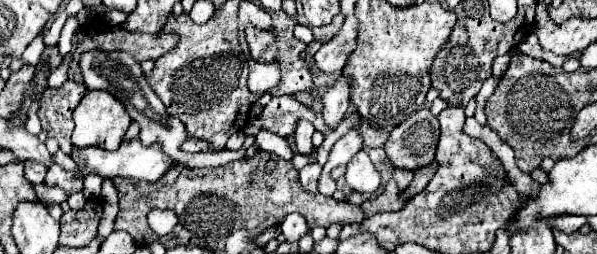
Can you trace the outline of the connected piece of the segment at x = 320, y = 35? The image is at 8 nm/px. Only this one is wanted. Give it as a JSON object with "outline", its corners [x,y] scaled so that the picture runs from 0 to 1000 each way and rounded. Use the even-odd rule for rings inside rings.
{"outline":[[[561,79],[558,87],[558,110],[524,110],[524,142],[534,157],[534,165],[551,165],[564,126],[568,126],[568,110],[575,102],[575,79]]]}

